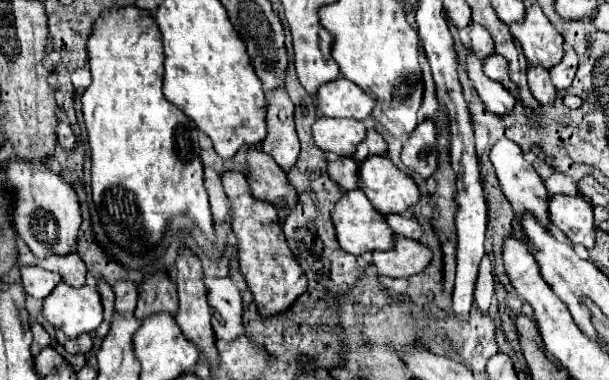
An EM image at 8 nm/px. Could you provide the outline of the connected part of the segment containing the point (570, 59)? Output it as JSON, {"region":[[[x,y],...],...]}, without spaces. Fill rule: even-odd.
{"region":[[[566,51],[562,61],[550,69],[550,79],[556,89],[568,89],[578,69],[578,57],[574,51]]]}

